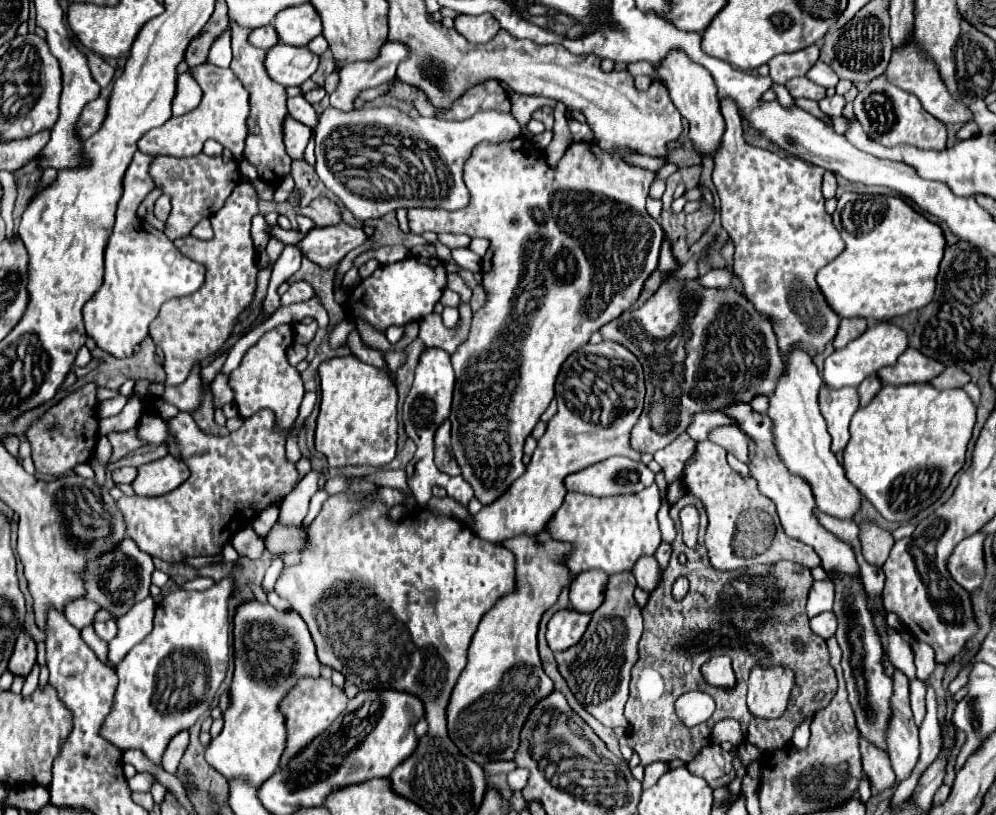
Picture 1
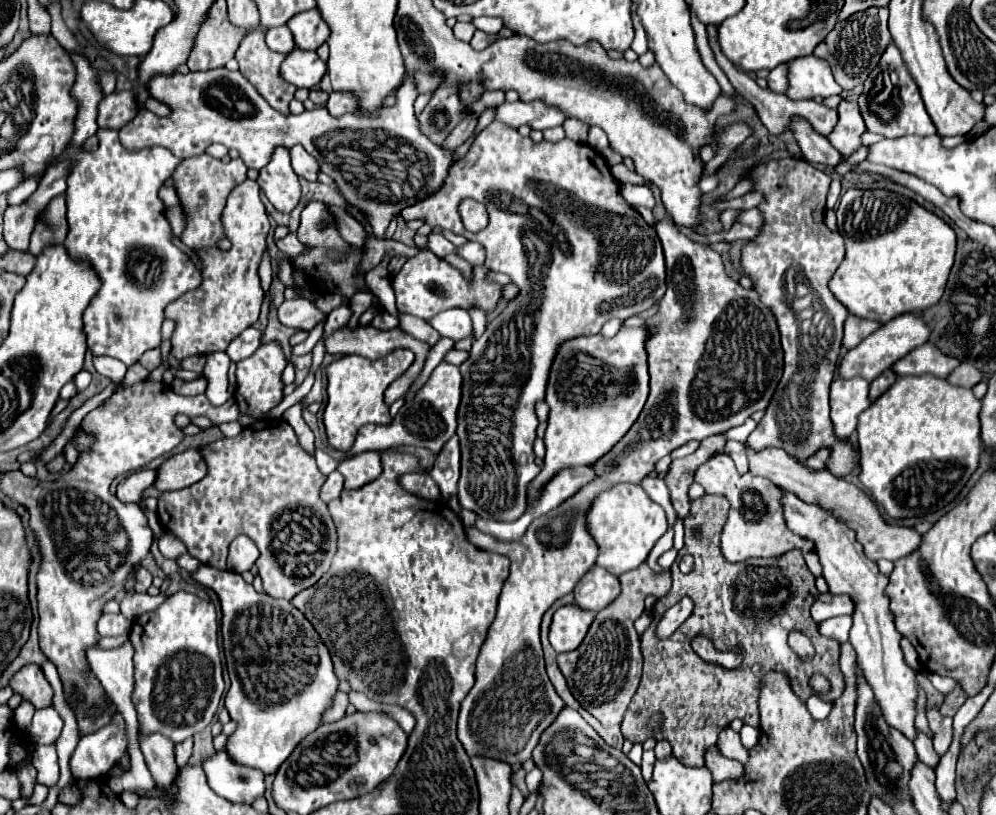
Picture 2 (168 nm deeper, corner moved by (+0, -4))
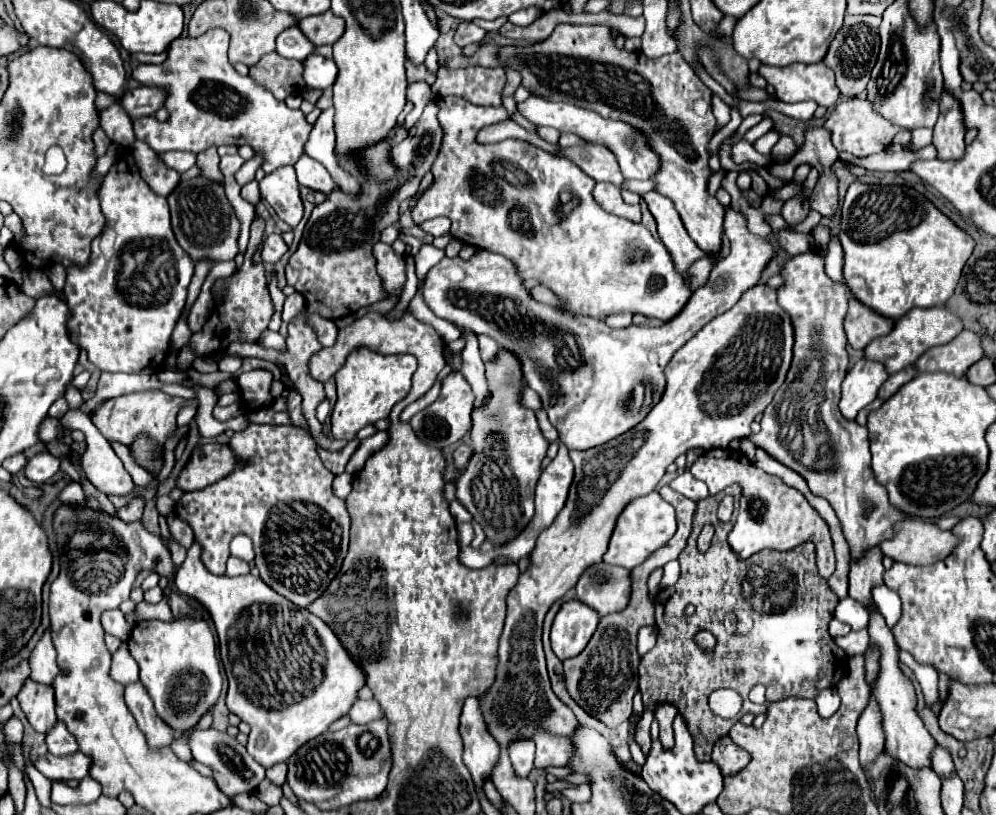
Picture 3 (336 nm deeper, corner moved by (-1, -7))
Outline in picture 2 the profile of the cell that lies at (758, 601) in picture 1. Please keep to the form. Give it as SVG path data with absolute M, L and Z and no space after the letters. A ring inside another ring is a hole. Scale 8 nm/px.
M701 496L691 502L691 510L689 510L687 518L683 520L685 546L679 550L679 558L685 554L691 554L695 558L695 566L689 574L679 572L679 566L677 566L679 560L671 566L673 588L663 600L657 602L657 606L653 610L653 622L641 636L641 652L643 652L643 660L645 660L643 662L643 678L637 688L637 694L633 696L633 700L629 704L629 710L625 712L623 724L621 724L623 736L627 740L631 740L633 744L645 742L647 738L669 740L669 744L673 746L675 758L679 758L681 764L685 764L685 766L703 766L705 750L717 744L719 732L723 728L727 728L735 718L743 720L749 726L759 728L759 712L757 712L759 680L769 670L787 672L791 678L793 692L799 692L799 700L807 700L809 696L815 694L811 690L811 686L807 684L809 676L815 672L823 674L831 682L831 692L825 696L827 702L833 704L843 694L843 674L839 670L839 644L837 644L837 640L827 640L827 638L819 636L817 622L813 622L809 616L809 608L817 600L819 592L815 588L815 578L809 572L809 568L805 566L801 552L793 550L793 552L783 554L781 558L751 558L749 562L745 560L739 564L731 564L731 562L723 560L723 556L719 552L719 532L727 520L727 510L729 510L729 504L727 504L727 500L723 500L723 496ZM695 528L701 528L699 536L693 534ZM685 594L693 600L693 614L667 640L655 638L655 624L659 622L661 614L669 606L677 604L679 598L683 598ZM789 632L803 632L805 636L811 638L811 642L815 646L815 656L811 660L799 660L799 656L787 646ZM695 636L707 636L717 650L737 650L739 654L743 654L741 666L735 670L725 670L723 666L719 666L715 662L705 662L691 648L691 640ZM653 712L661 712L665 716L659 732L651 732L647 726Z

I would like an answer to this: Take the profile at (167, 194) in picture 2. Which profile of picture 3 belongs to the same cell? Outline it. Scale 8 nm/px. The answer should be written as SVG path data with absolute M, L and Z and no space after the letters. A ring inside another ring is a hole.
M134 141L134 145L130 147L130 153L136 159L136 165L142 171L142 177L146 179L146 183L152 187L154 193L166 197L176 189L180 175L174 169L168 169L144 141Z

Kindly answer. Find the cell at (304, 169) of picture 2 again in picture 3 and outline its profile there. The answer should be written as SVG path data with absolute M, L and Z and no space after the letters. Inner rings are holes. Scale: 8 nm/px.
M302 155L298 159L298 163L294 165L296 169L296 175L298 175L298 183L304 185L304 187L310 187L314 191L320 191L320 193L332 193L334 189L334 179L330 177L330 173L326 171L326 167L322 163L316 163L314 159Z

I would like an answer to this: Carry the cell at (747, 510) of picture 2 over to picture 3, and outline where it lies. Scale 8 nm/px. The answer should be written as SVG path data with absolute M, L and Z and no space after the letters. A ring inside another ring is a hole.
M712 449L706 451L696 459L696 463L690 467L690 473L704 481L708 491L716 495L726 485L740 483L744 487L744 495L740 499L740 511L738 521L734 523L728 543L734 553L738 553L740 559L748 559L756 551L762 549L776 549L776 551L788 551L804 541L812 541L816 545L816 561L818 571L824 579L828 579L834 573L834 553L832 553L832 539L826 521L818 515L816 509L808 505L808 501L792 487L788 487L782 479L764 473L754 463L750 463L740 451L734 449Z

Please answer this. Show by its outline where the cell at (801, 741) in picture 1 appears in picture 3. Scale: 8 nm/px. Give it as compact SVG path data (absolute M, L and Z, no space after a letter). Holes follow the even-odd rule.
M828 687L828 689L820 691L820 695L816 697L816 705L818 705L818 713L822 717L832 717L840 707L838 691L834 687Z

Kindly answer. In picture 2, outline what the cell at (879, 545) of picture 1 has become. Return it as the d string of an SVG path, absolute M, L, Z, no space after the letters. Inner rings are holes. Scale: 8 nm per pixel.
M745 444L745 450L747 450L747 460L749 460L749 474L769 478L779 488L795 492L803 500L819 500L819 504L827 504L827 508L831 508L831 512L835 512L835 516L839 516L839 520L843 520L849 528L853 528L857 532L857 542L863 546L865 556L869 560L877 562L877 560L885 558L885 560L893 562L897 558L911 554L919 546L921 534L917 534L913 528L887 524L881 518L875 502L861 488L833 476L829 470L807 472L807 468L803 468L801 464L795 464L795 460L791 460L791 456L781 448L753 450L751 446Z

